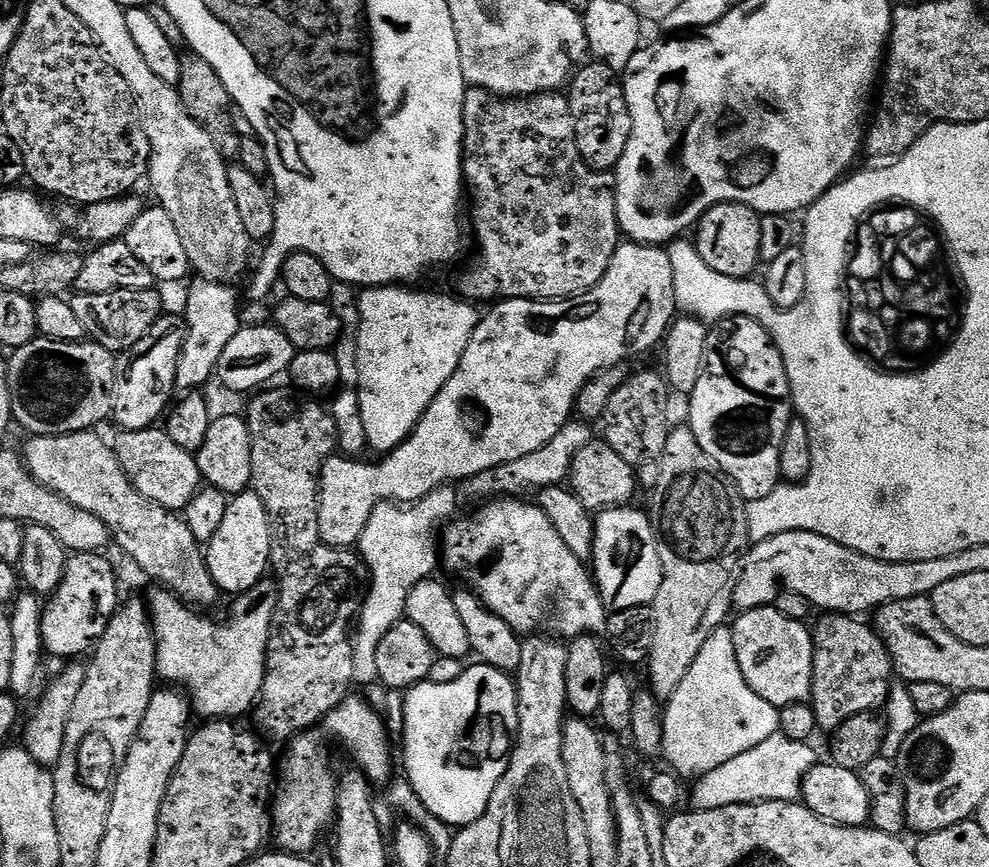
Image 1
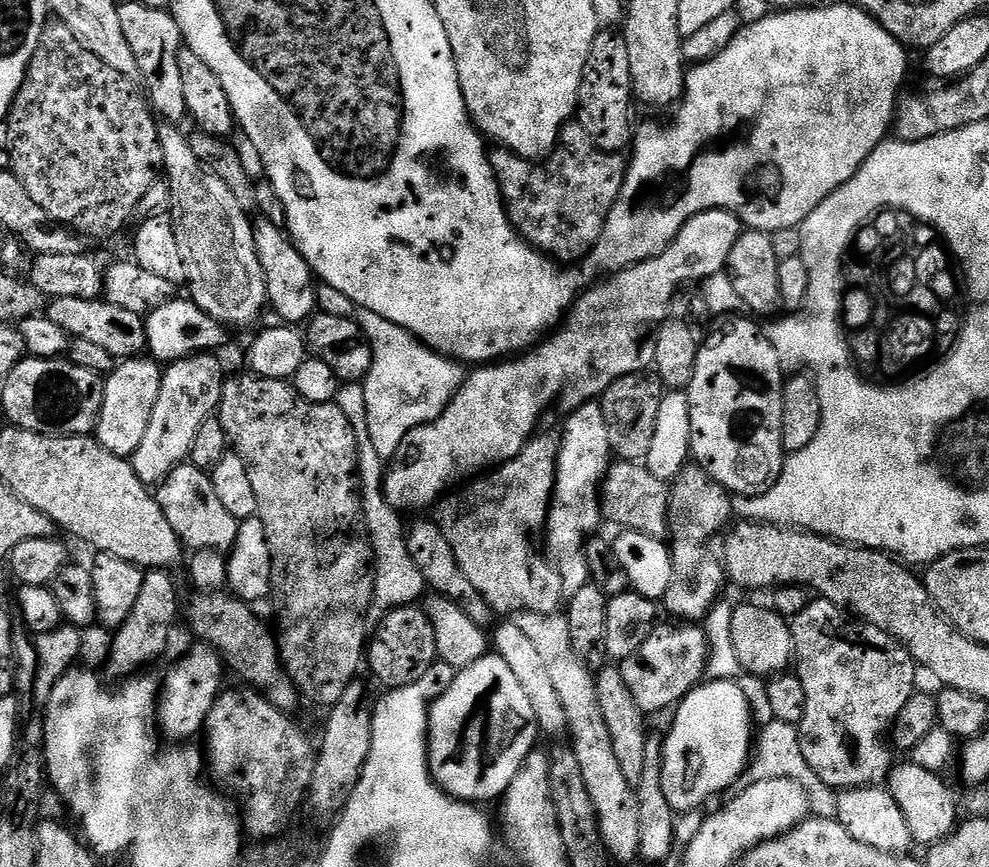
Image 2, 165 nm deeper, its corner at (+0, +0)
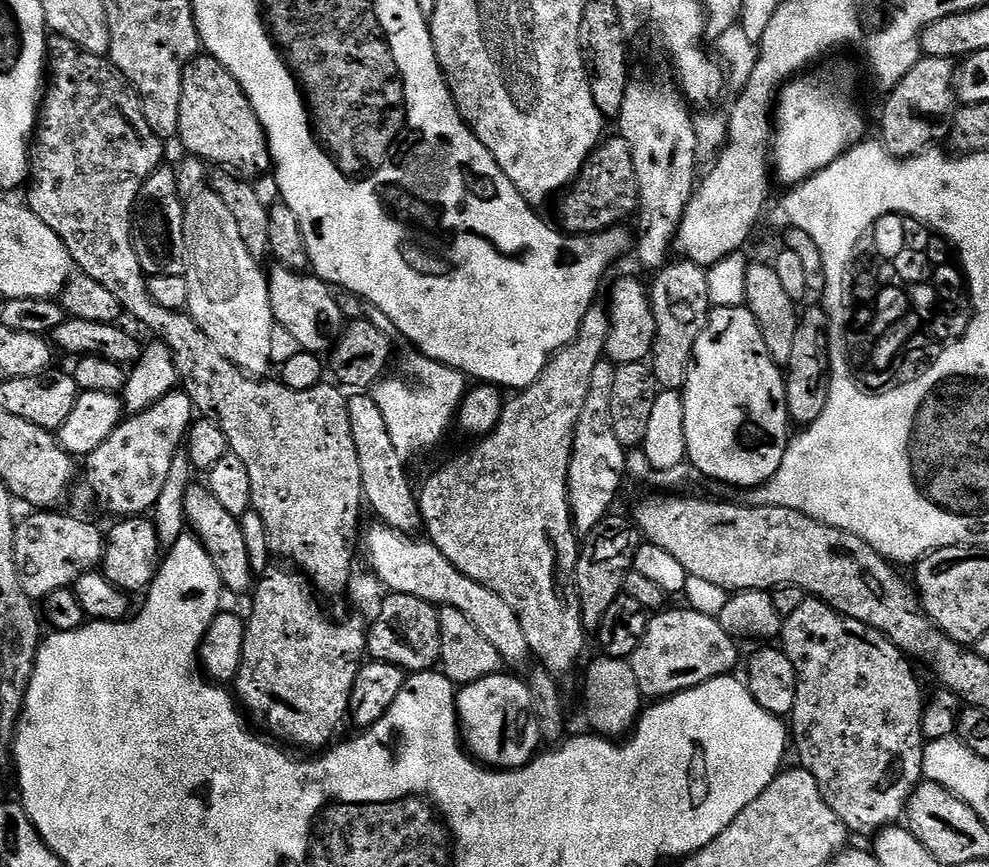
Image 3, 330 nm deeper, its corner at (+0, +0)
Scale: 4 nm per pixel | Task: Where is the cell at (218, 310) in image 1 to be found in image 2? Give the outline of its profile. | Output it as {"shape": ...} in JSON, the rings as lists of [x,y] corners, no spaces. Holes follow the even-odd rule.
{"shape":[[[212,354],[182,356],[173,359],[167,367],[163,369],[160,388],[151,401],[144,432],[141,433],[134,449],[130,452],[132,469],[145,482],[151,481],[151,476],[158,468],[162,467],[161,469],[163,469],[169,462],[175,461],[177,459],[175,456],[183,448],[185,451],[186,437],[189,435],[190,425],[193,423],[194,413],[197,411],[196,403],[203,398],[204,391],[211,386],[212,379],[216,376],[216,360]]]}

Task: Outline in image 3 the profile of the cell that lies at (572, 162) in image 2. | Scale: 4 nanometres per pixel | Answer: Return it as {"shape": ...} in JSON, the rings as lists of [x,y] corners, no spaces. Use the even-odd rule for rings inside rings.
{"shape":[[[619,138],[605,139],[589,154],[576,179],[559,197],[556,212],[560,215],[559,227],[568,234],[595,234],[619,225],[638,208],[638,193],[634,178],[634,162],[626,142]]]}

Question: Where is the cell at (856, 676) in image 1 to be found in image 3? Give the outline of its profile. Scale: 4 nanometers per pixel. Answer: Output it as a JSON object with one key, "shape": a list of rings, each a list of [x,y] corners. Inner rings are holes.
{"shape":[[[815,598],[801,599],[800,604],[794,610],[794,614],[783,617],[778,644],[784,649],[786,658],[790,658],[790,666],[794,666],[794,674],[796,675],[796,693],[794,694],[794,706],[790,717],[790,744],[794,752],[796,748],[796,756],[800,759],[799,767],[803,771],[809,772],[814,778],[822,798],[830,806],[830,810],[834,810],[834,814],[849,833],[869,832],[872,834],[881,828],[895,825],[903,817],[904,805],[914,787],[911,772],[911,768],[914,768],[911,740],[917,739],[918,736],[922,715],[922,696],[920,700],[920,684],[916,681],[915,674],[912,673],[911,666],[913,667],[913,665],[909,663],[899,648],[893,646],[884,633],[874,630],[854,618],[835,612],[828,604],[823,604],[821,600]]]}

